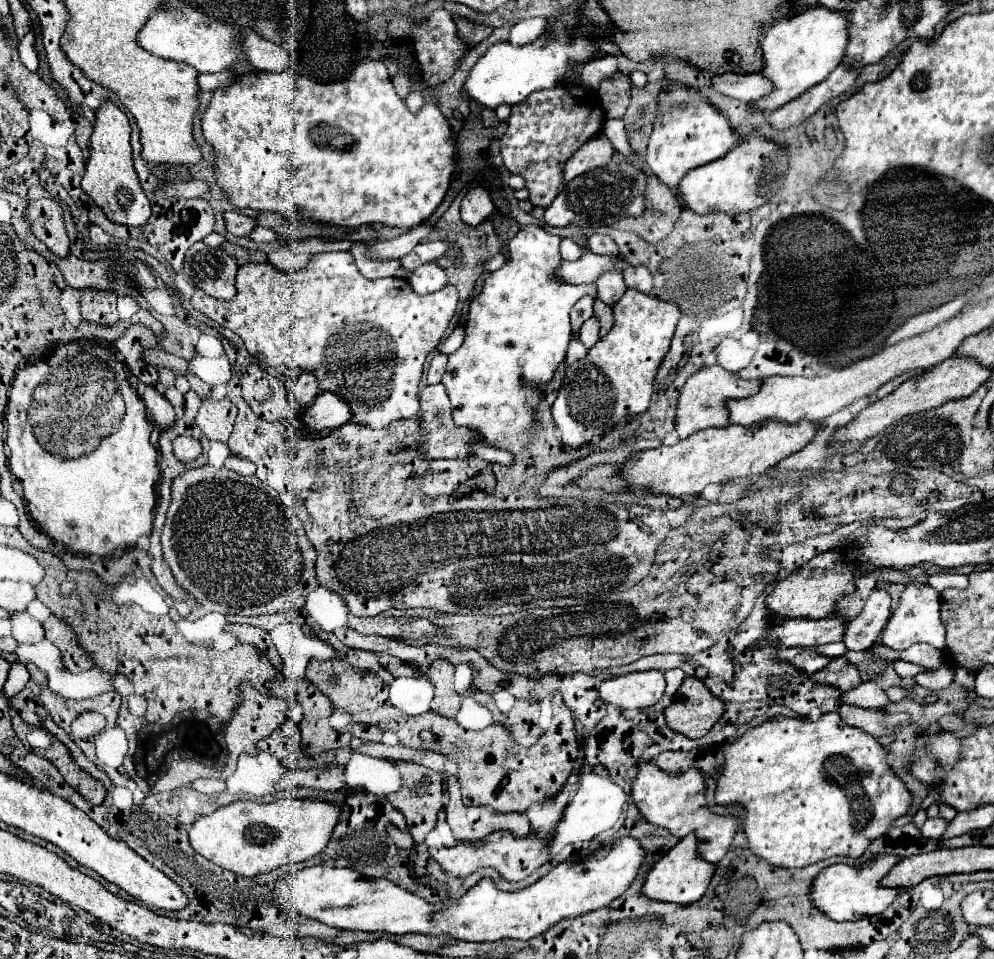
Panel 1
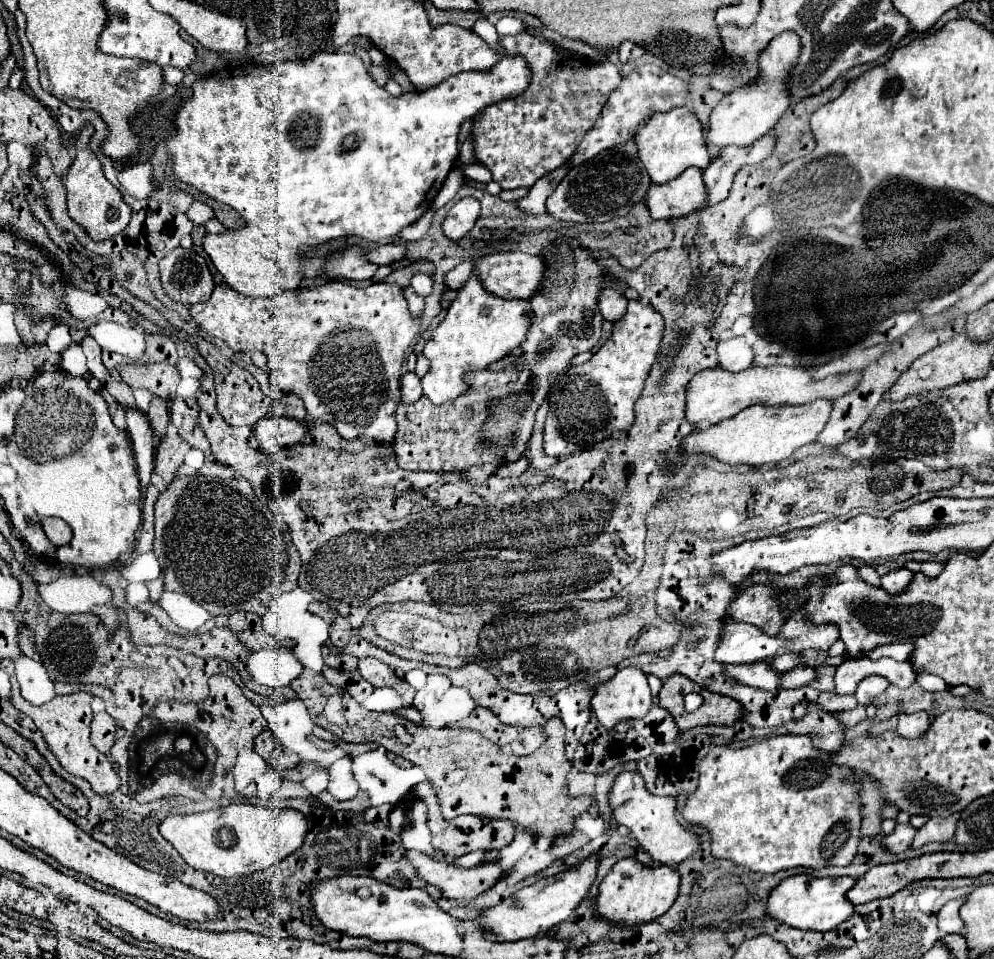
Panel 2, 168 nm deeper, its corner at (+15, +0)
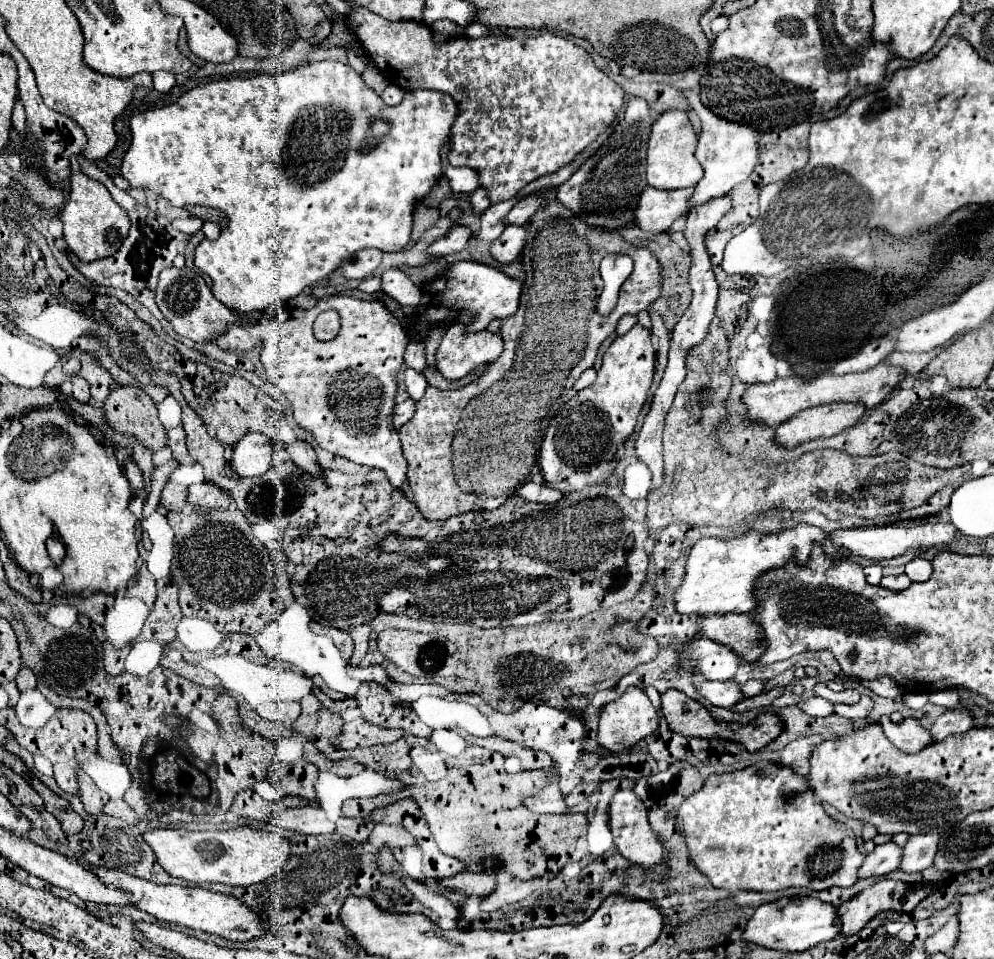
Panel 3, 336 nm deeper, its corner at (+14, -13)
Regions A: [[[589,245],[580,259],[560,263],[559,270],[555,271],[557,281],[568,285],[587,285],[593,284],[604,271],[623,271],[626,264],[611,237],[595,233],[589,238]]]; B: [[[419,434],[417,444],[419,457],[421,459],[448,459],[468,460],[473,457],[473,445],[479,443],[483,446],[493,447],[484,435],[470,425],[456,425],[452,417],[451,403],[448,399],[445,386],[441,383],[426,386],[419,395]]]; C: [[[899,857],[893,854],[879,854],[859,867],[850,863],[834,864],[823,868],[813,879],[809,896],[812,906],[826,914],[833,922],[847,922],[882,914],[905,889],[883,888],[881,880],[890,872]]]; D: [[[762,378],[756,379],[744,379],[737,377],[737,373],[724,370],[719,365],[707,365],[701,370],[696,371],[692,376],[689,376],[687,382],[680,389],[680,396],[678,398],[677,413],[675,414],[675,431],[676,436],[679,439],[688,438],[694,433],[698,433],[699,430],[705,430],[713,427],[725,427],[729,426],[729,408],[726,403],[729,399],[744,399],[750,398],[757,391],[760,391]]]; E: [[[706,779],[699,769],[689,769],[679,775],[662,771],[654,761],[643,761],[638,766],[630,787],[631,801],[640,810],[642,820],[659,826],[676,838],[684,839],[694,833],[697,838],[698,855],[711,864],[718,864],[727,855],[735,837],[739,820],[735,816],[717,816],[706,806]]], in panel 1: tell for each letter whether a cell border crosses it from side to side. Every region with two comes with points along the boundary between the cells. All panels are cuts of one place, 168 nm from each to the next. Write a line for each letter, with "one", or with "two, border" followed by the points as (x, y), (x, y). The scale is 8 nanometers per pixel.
A: two, border (588, 249), (593, 253), (619, 257)
B: one
C: one
D: one
E: one

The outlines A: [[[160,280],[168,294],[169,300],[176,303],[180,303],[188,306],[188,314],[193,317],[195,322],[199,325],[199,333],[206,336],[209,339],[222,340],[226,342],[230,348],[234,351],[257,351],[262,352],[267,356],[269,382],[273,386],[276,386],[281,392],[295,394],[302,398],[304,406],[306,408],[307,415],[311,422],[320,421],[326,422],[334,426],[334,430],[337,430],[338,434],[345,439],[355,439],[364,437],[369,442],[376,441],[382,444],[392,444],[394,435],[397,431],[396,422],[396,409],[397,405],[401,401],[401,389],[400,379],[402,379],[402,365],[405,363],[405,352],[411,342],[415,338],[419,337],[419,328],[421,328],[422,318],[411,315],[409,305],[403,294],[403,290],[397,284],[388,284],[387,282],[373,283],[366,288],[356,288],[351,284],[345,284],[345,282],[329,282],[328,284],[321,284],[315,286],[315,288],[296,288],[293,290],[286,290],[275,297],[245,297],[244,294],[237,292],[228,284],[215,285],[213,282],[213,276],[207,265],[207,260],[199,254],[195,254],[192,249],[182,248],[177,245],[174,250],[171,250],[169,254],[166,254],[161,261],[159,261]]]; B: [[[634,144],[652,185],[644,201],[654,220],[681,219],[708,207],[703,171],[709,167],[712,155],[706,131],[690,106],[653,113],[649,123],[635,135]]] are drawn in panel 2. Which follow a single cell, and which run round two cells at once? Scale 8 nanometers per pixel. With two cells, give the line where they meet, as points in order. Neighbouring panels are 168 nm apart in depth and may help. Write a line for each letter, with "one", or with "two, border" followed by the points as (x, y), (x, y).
A: two, border (216, 286), (204, 301), (187, 305)
B: two, border (703, 170), (700, 167), (689, 166), (675, 178), (665, 183), (652, 185)

